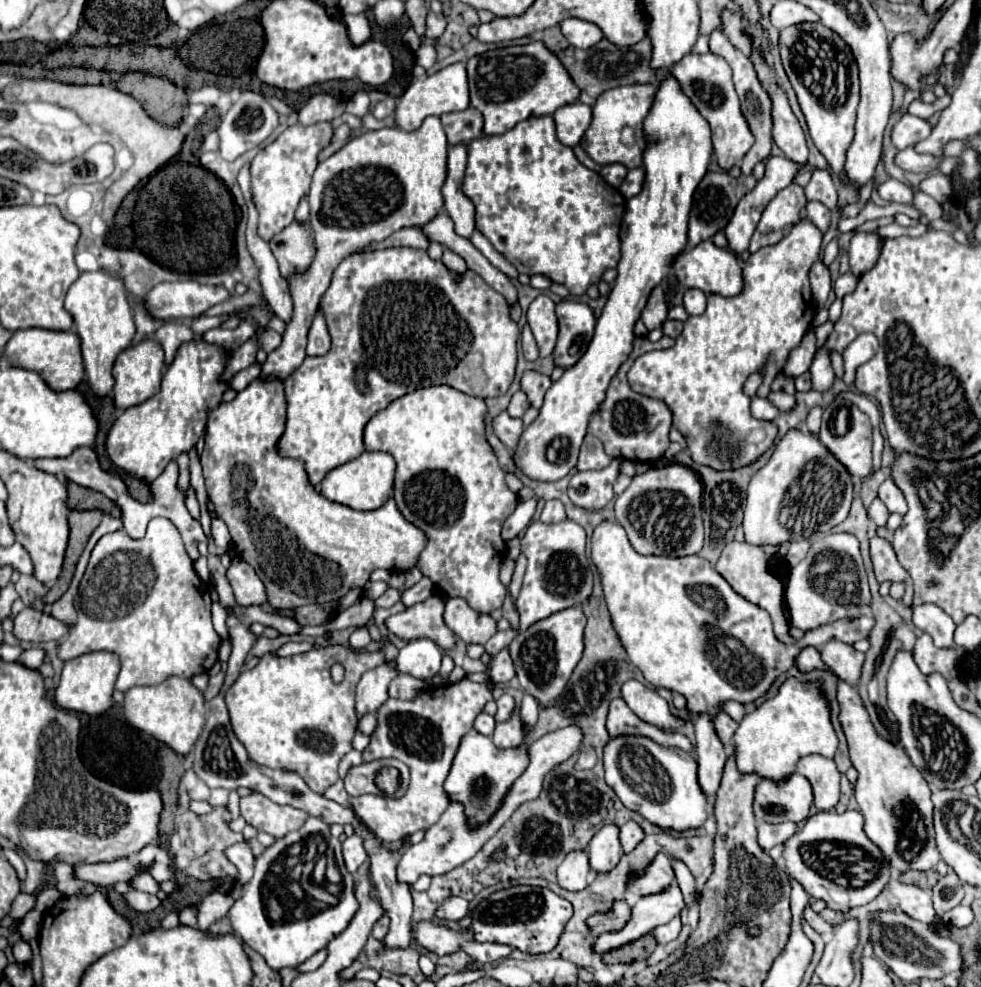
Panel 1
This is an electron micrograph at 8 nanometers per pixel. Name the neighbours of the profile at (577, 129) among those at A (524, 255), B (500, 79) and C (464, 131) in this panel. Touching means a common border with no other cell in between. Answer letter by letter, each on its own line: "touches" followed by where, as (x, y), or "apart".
A: touches (556, 134)
B: touches (564, 105)
C: apart

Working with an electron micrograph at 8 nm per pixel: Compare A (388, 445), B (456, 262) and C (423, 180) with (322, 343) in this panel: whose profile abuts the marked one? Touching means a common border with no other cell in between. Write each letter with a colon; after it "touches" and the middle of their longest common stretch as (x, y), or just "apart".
A: apart
B: apart
C: touches (307, 334)

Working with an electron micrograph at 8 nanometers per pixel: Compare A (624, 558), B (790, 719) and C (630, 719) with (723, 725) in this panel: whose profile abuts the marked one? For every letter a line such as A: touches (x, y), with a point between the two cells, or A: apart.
A: touches (716, 732)
B: touches (733, 737)
C: apart

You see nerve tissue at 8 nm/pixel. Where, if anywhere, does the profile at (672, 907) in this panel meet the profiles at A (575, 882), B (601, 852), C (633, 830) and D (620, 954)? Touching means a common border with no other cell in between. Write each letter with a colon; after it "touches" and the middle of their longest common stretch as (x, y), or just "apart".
A: apart
B: apart
C: apart
D: touches (627, 943)

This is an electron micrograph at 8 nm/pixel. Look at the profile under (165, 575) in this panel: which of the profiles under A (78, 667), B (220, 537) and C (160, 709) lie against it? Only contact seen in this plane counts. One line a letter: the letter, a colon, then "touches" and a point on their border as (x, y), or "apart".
A: touches (106, 651)
B: apart
C: touches (157, 683)

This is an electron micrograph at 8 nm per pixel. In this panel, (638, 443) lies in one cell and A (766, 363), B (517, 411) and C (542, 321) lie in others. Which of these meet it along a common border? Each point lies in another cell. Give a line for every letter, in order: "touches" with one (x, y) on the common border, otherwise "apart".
A: touches (647, 395)
B: apart
C: apart

